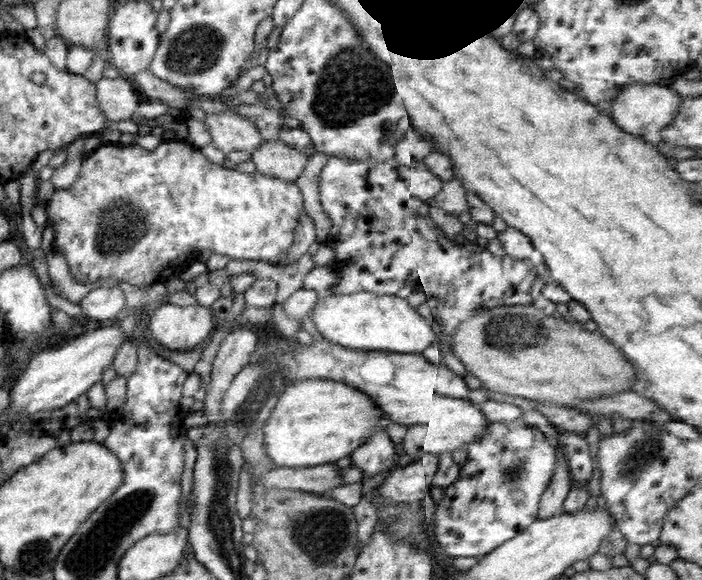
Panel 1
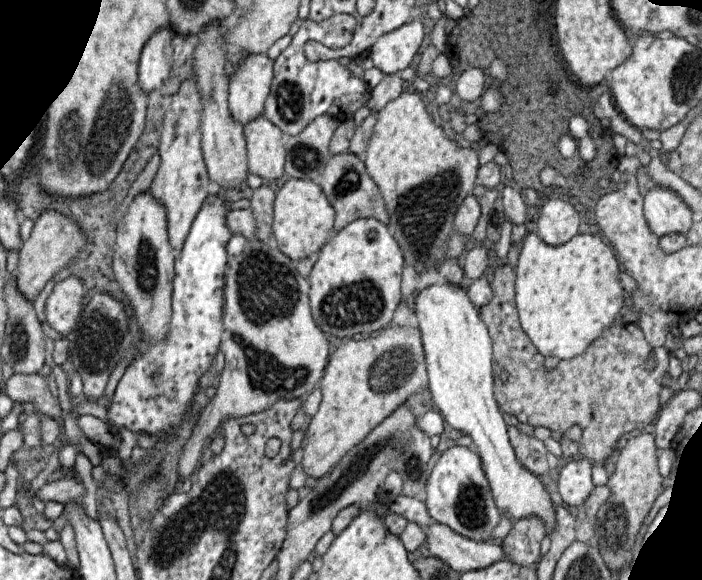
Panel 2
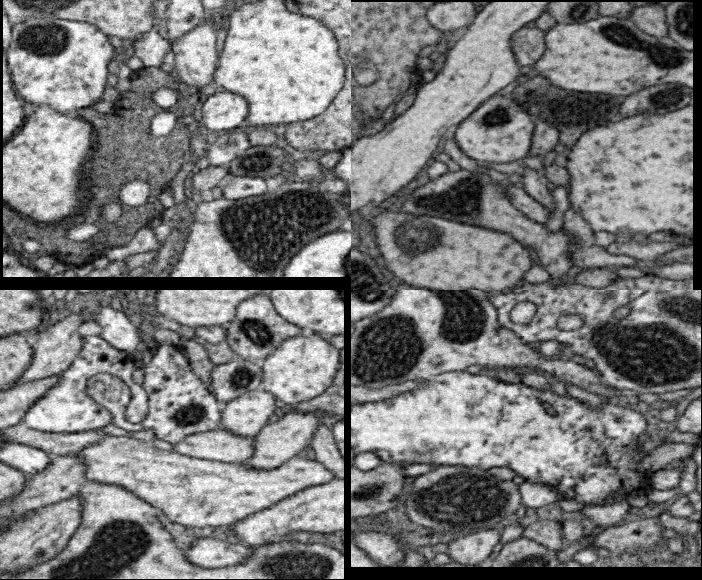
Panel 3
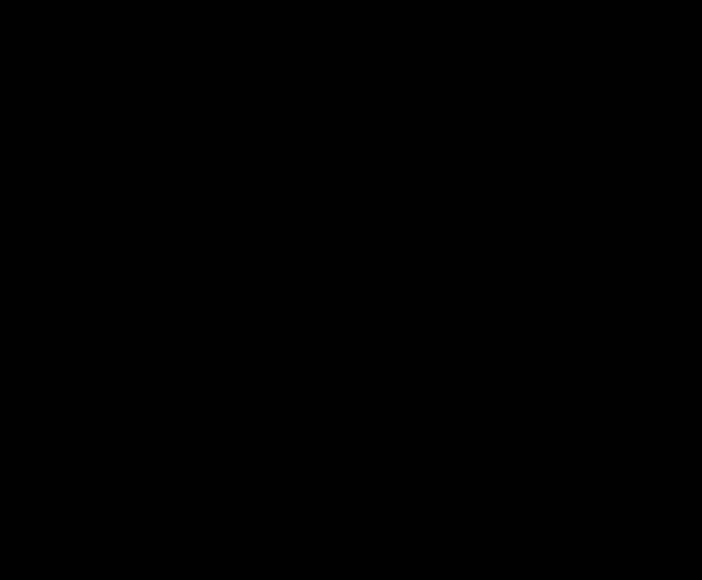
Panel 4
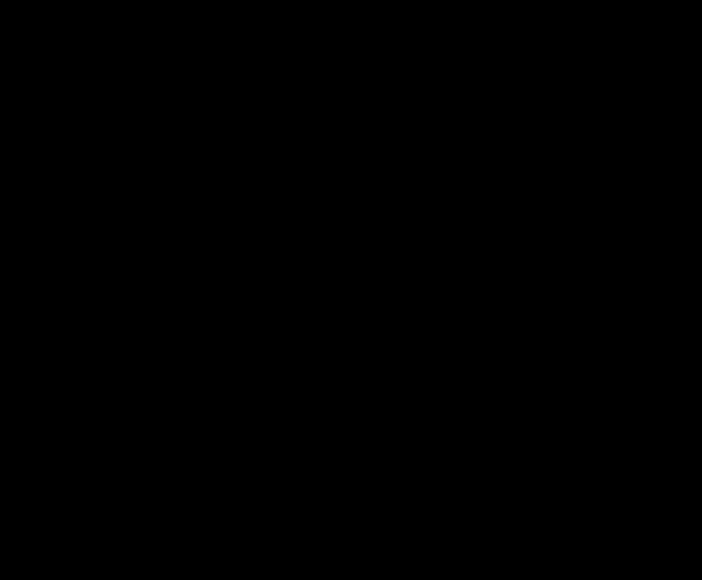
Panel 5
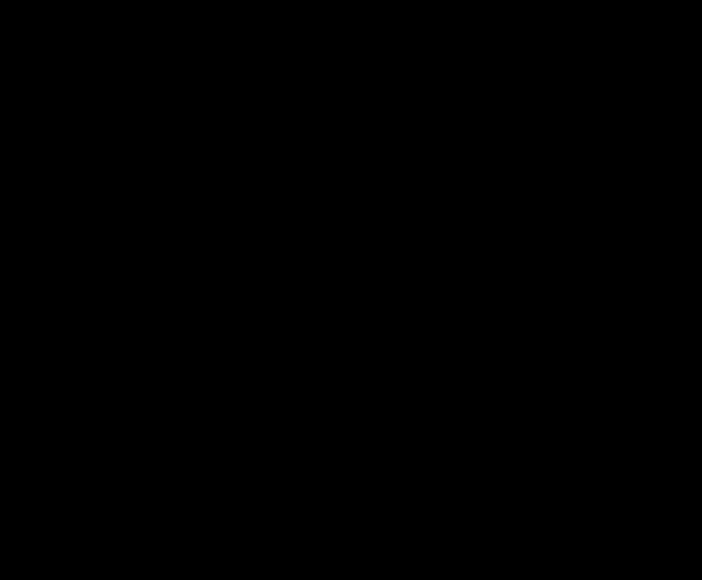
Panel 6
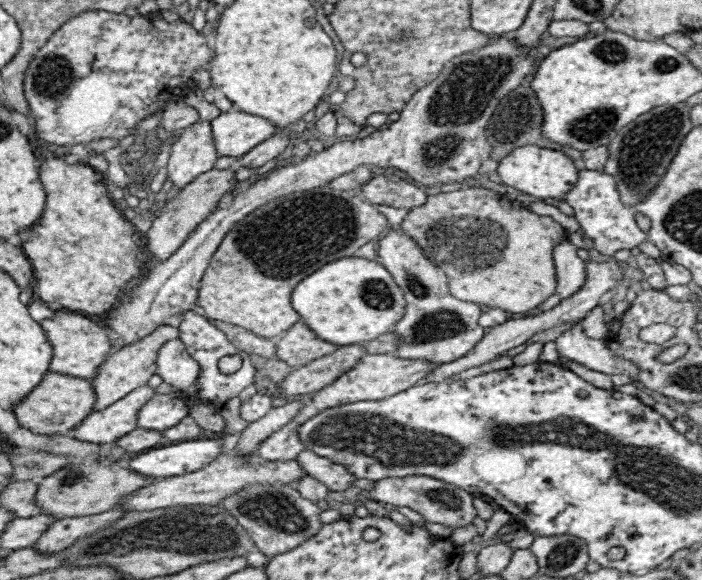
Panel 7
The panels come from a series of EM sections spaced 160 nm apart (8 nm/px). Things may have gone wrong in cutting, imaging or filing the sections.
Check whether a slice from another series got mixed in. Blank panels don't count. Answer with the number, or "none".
1

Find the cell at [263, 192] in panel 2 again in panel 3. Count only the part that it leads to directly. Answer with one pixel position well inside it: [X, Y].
[330, 403]

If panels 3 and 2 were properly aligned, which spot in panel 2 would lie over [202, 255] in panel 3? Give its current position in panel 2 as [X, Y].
[423, 154]

